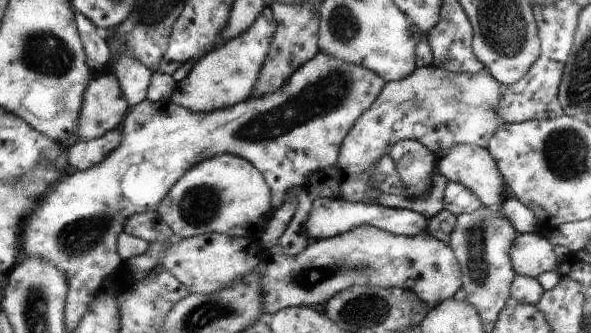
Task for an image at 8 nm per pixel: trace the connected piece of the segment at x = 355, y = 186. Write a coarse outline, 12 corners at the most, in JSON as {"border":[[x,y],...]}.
{"border":[[418,67],[342,142],[343,200],[373,203],[403,139],[487,148],[503,86],[487,70]]}

